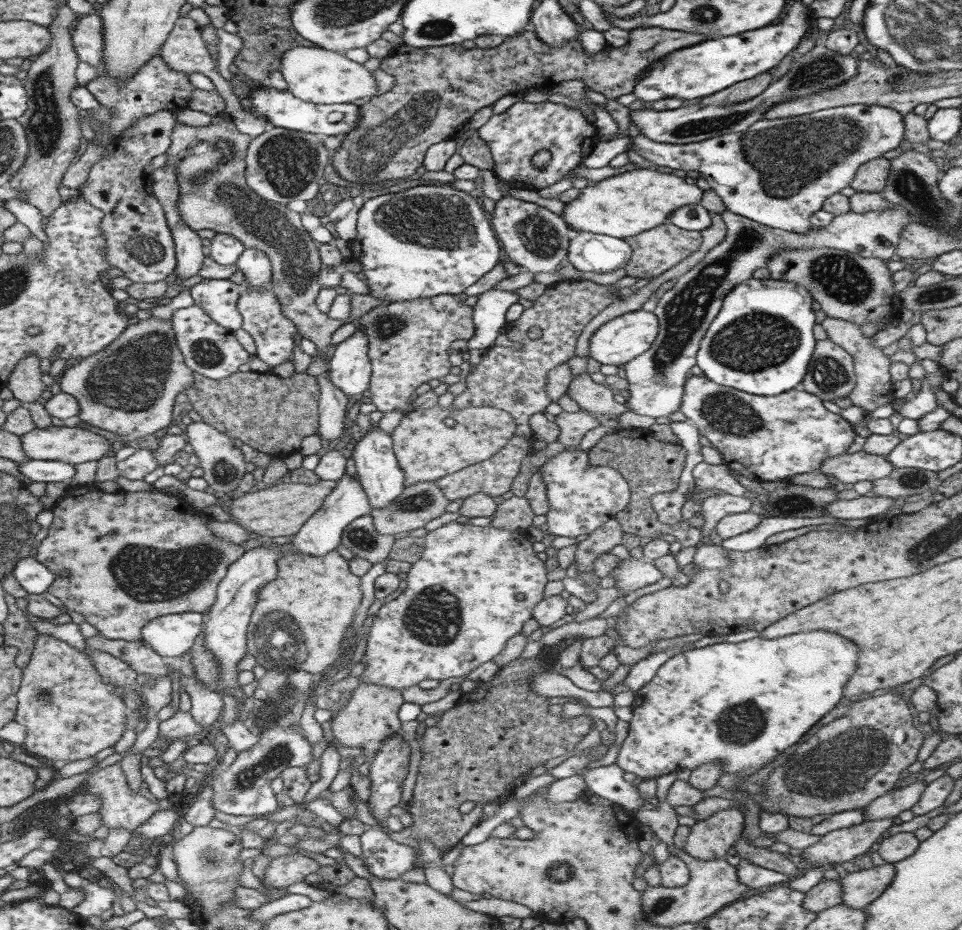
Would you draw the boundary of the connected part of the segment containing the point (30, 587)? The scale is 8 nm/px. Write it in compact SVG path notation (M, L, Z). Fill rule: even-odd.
M31 556L18 560L12 572L20 586L30 594L42 595L54 582L54 573Z

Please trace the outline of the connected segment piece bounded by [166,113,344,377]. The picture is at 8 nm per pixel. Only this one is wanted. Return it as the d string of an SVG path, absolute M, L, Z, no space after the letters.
M218 114L212 117L208 126L198 126L198 128L186 126L178 119L175 121L171 146L166 154L168 155L167 164L173 165L173 172L179 186L179 197L175 205L178 215L194 232L208 228L216 233L228 234L237 238L244 248L256 248L268 255L273 267L270 286L280 301L282 314L296 325L296 329L304 338L316 344L316 359L308 366L306 373L316 377L326 372L329 370L329 359L333 349L330 345L332 334L344 324L344 320L329 318L326 313L322 313L316 307L316 296L321 289L317 280L322 267L321 258L316 244L300 225L298 214L291 212L286 205L266 201L249 188L245 180L245 159L252 138L241 134L227 114Z

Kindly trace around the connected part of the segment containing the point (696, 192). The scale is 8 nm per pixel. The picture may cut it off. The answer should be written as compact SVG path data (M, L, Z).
M636 169L582 189L582 194L576 200L566 204L563 219L576 232L592 232L623 239L668 222L676 210L701 204L702 196L703 191L695 184L687 184L685 178L651 169Z

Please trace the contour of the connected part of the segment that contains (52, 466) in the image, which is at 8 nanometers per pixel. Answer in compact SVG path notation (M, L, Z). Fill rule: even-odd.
M30 459L28 462L18 463L20 471L32 482L60 482L70 481L70 478L76 474L74 463L60 460L36 460Z

